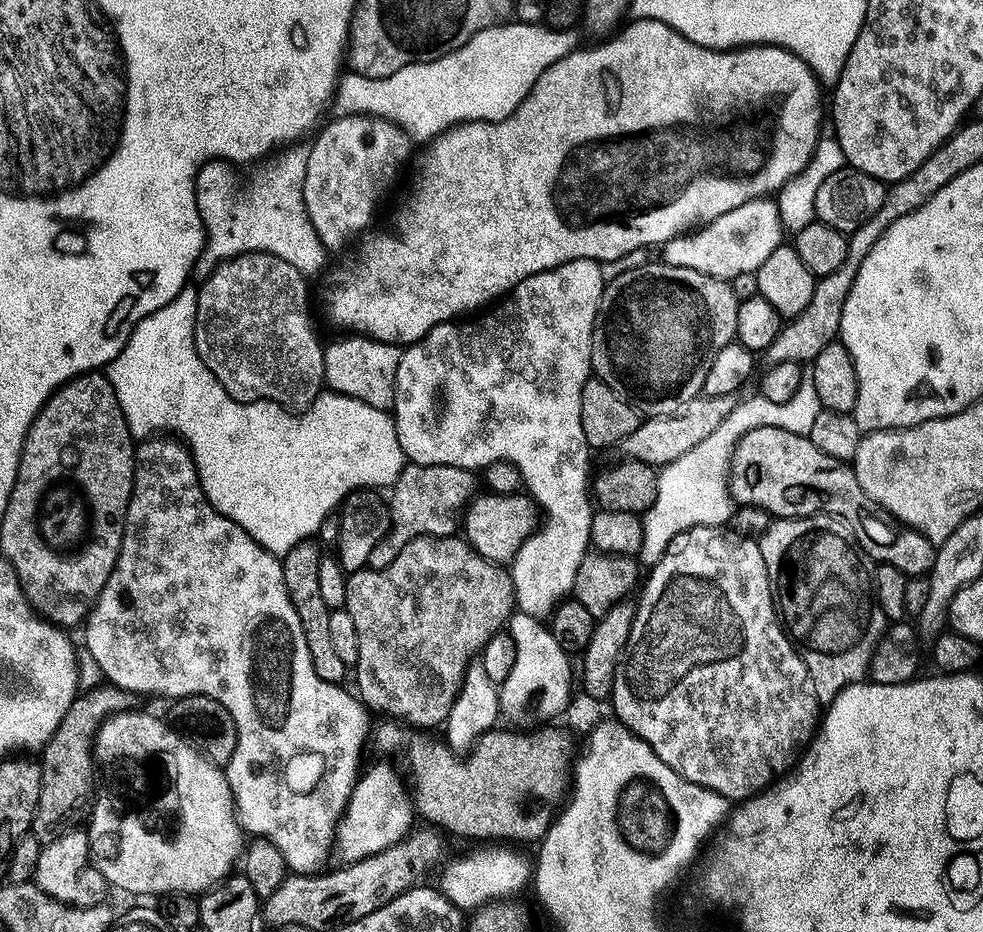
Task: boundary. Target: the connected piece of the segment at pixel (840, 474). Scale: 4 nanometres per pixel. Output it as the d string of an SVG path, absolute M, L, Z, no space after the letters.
M762 426L747 432L736 444L732 455L732 465L728 471L728 490L737 505L749 504L752 508L765 508L766 511L773 512L776 515L773 517L776 518L812 518L815 517L812 516L815 512L841 516L856 535L856 543L860 545L865 557L894 566L909 578L927 577L934 566L937 545L918 534L918 530L905 528L882 514L881 509L864 493L862 486L858 486L858 478L851 467L830 454L822 454L822 450L818 450L818 446L814 446L814 442L807 436L799 436L790 430L774 426Z

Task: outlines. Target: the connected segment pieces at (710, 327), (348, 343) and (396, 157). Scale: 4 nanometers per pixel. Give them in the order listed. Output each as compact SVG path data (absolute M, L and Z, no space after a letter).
M649 262L625 272L619 272L604 285L600 307L596 310L596 325L592 331L592 372L618 398L622 398L645 417L665 416L690 402L704 391L706 374L718 358L722 346L733 343L738 326L738 306L731 283L698 270Z
M348 334L324 347L324 381L334 392L358 398L375 409L389 411L396 400L396 378L402 350L399 345Z
M363 114L336 116L328 125L326 124L315 133L316 141L308 148L306 178L304 179L304 205L320 243L325 249L332 250L332 248L342 247L355 232L373 227L371 226L372 215L375 214L380 199L391 190L396 175L403 170L404 163L407 162L408 155L411 154L412 147L414 147L414 141L397 124L393 124L391 120L381 120L379 116Z

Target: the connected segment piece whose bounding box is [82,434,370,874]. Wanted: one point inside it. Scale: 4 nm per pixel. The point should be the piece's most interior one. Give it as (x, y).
(194, 607)

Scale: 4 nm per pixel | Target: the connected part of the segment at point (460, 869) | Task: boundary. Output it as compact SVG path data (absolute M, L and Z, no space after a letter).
M498 844L478 846L474 852L450 861L444 868L438 887L443 895L462 912L472 912L485 904L507 899L508 895L520 891L531 883L534 866L531 859L510 849L513 847Z

